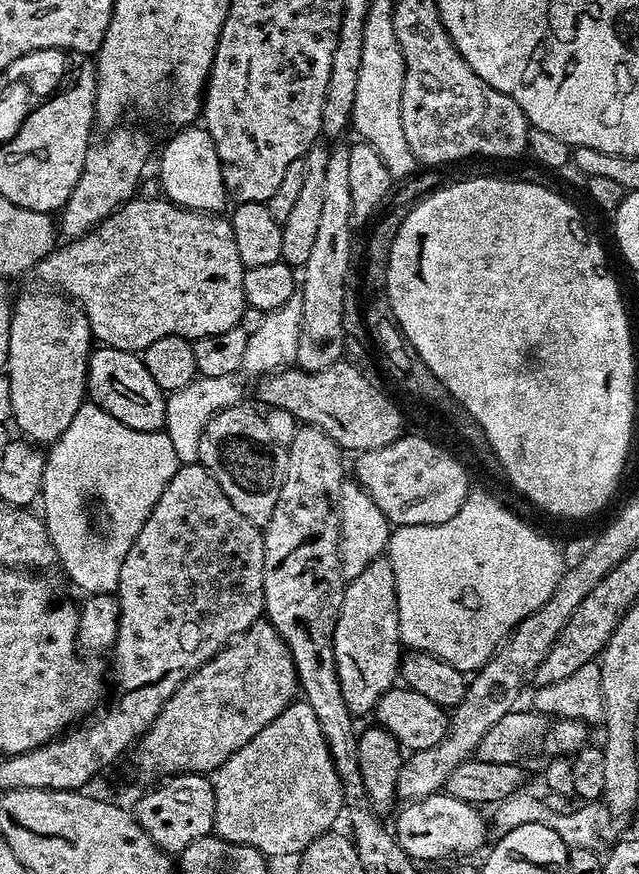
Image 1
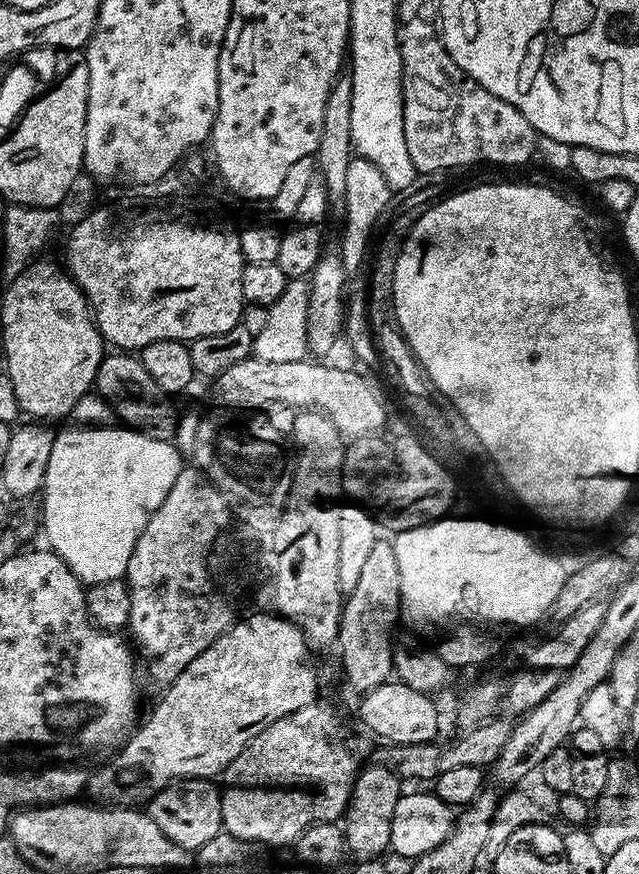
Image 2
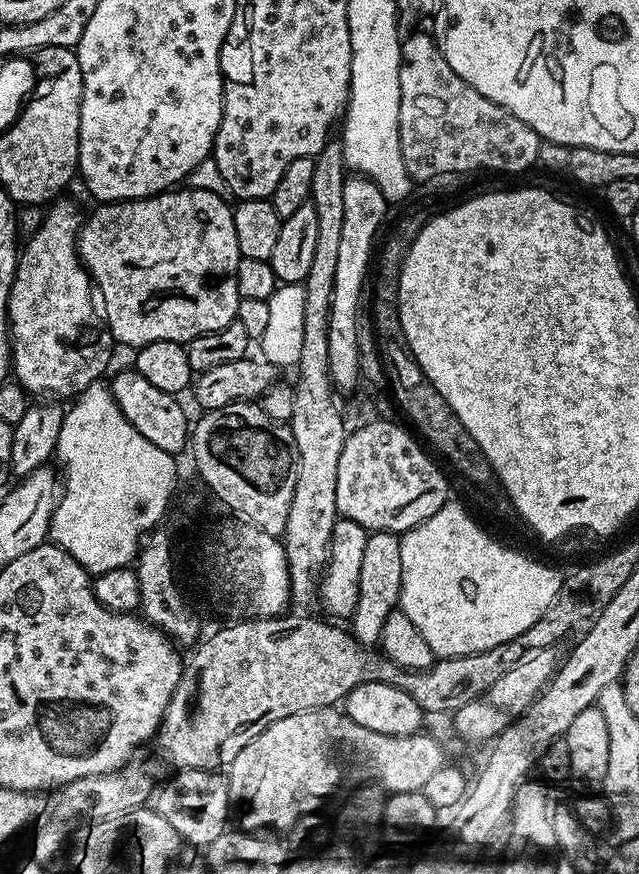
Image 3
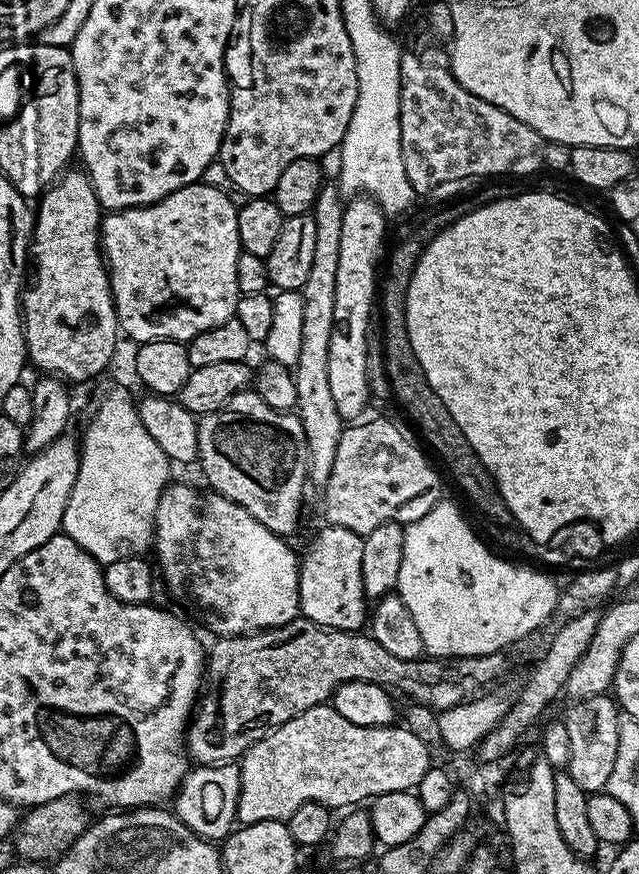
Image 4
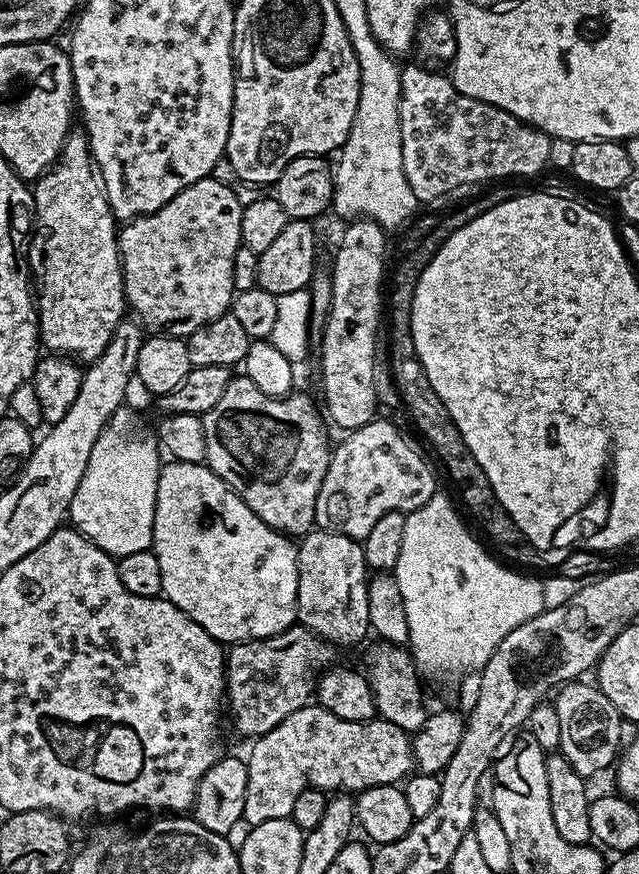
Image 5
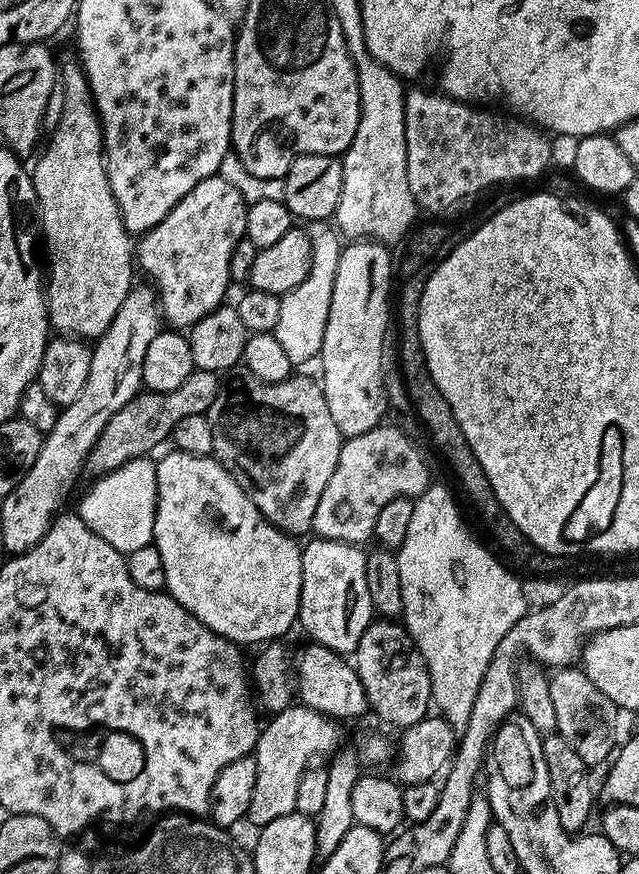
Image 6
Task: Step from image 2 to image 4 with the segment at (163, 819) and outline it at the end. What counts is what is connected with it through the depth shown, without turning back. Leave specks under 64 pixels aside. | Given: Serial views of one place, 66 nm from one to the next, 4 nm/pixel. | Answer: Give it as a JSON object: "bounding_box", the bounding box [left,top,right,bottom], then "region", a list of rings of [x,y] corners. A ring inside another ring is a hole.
{"bounding_box":[174,762,240,842],"region":[[[236,762],[226,764],[206,764],[189,771],[174,797],[174,811],[182,823],[203,840],[220,842],[233,831],[237,823],[236,807],[240,793],[240,765]]]}

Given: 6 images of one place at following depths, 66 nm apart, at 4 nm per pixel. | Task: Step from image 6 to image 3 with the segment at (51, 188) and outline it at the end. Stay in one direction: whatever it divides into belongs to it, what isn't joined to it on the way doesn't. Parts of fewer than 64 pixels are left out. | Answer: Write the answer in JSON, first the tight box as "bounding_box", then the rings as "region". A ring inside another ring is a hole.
{"bounding_box":[8,199,114,398],"region":[[[57,199],[43,213],[39,228],[31,233],[28,245],[25,248],[23,245],[16,261],[16,277],[8,295],[8,323],[12,346],[10,368],[14,373],[15,383],[20,384],[29,394],[49,392],[52,395],[49,397],[52,398],[75,398],[86,390],[86,386],[101,379],[112,360],[112,348],[114,349],[112,334],[94,299],[94,281],[87,268],[80,263],[78,241],[82,216],[76,213],[76,208],[70,201],[64,199]]]}

